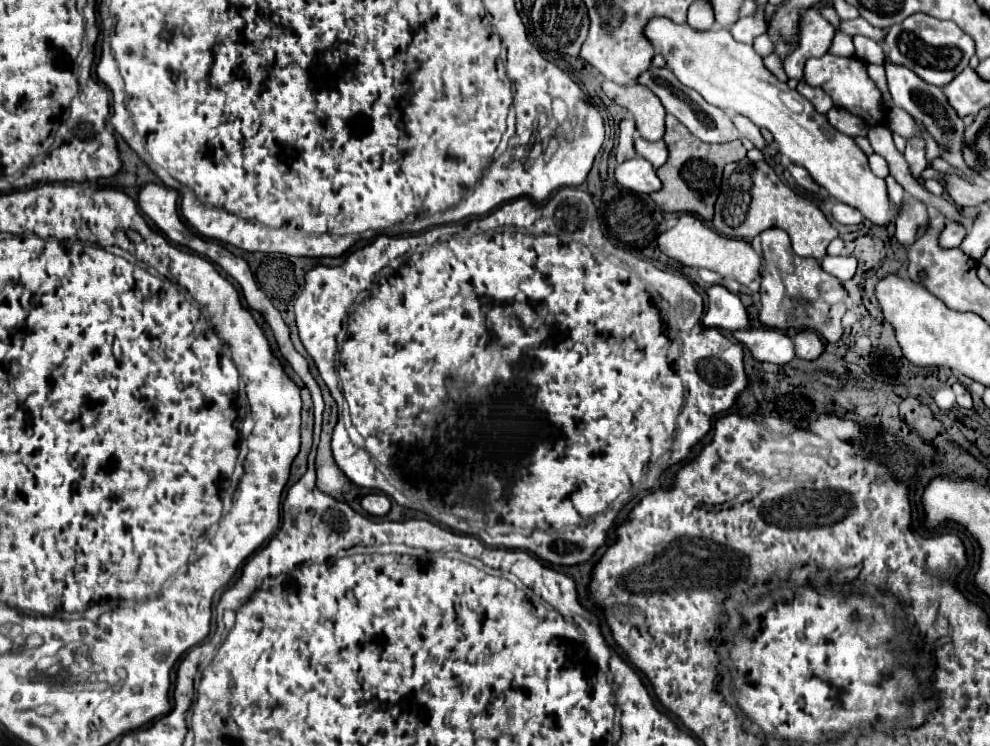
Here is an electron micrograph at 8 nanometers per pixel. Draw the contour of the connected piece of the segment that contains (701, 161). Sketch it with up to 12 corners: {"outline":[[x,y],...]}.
{"outline":[[666,115],[670,151],[650,197],[664,211],[710,221],[740,139],[710,145]]}

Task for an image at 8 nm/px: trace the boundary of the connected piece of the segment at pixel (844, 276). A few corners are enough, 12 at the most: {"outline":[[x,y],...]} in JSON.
{"outline":[[826,255],[822,269],[840,281],[856,271],[856,259],[846,255]]}

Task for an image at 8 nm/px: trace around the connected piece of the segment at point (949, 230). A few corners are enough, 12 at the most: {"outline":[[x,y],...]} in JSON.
{"outline":[[950,221],[940,235],[946,249],[958,247],[966,227]]}

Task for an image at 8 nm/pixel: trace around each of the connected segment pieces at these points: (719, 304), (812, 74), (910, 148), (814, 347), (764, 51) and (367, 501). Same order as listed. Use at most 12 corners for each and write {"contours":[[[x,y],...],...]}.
{"contours":[[[722,285],[708,293],[706,327],[726,331],[750,327],[736,293]],[[856,57],[808,59],[804,79],[868,125],[882,93]],[[922,137],[908,139],[904,157],[912,177],[928,167]],[[810,329],[798,331],[796,357],[818,359],[824,343]],[[766,33],[756,37],[754,49],[760,57],[774,51],[772,39]],[[380,493],[362,497],[362,509],[374,517],[390,511],[390,499]]]}

